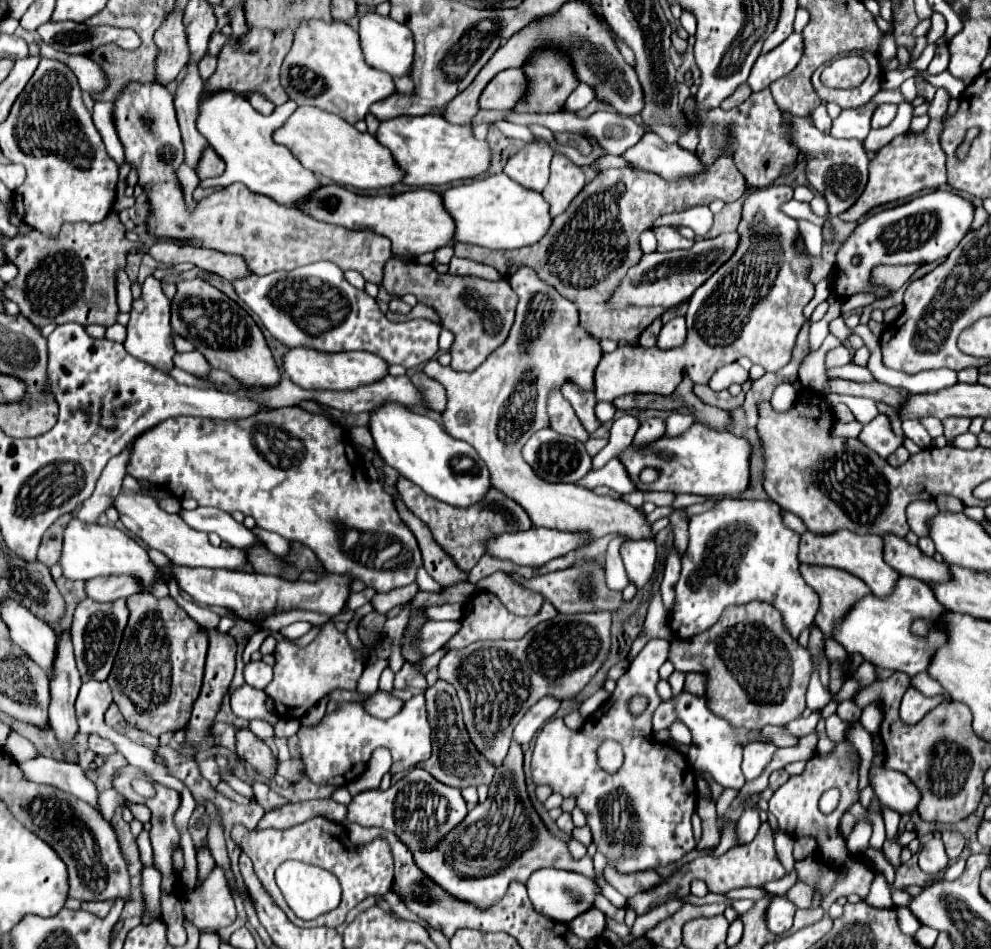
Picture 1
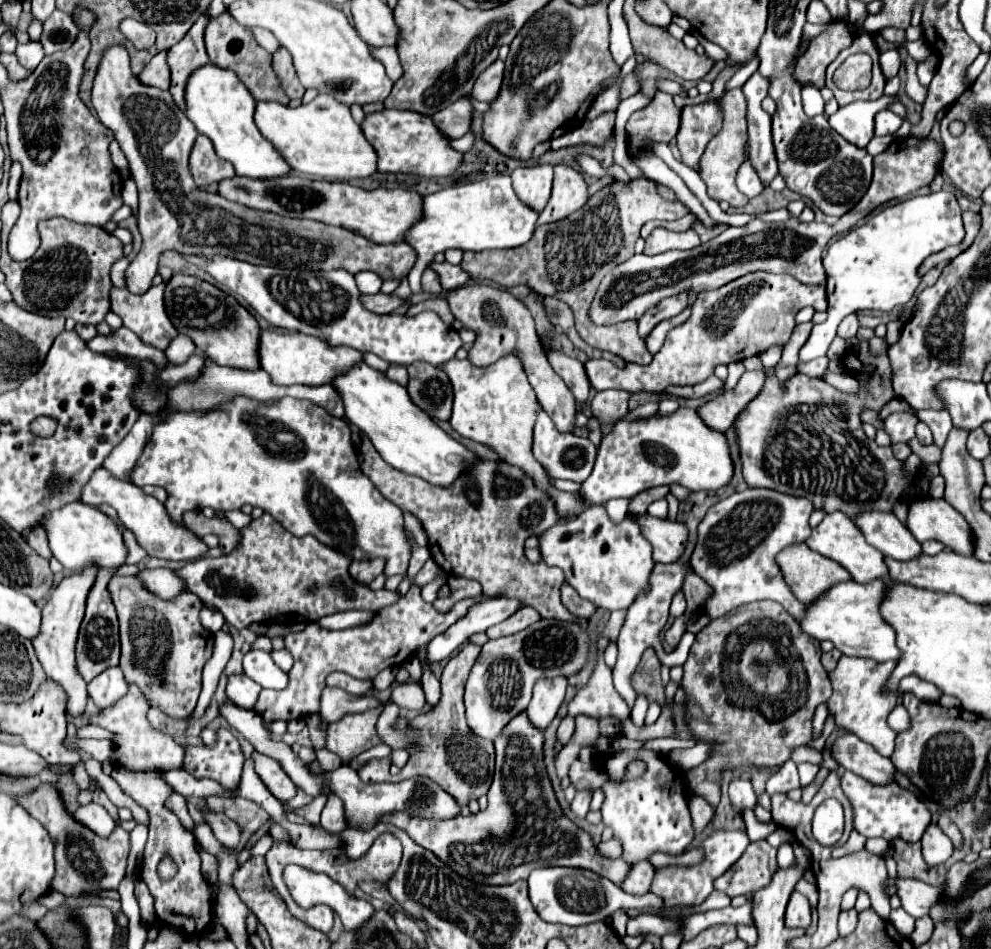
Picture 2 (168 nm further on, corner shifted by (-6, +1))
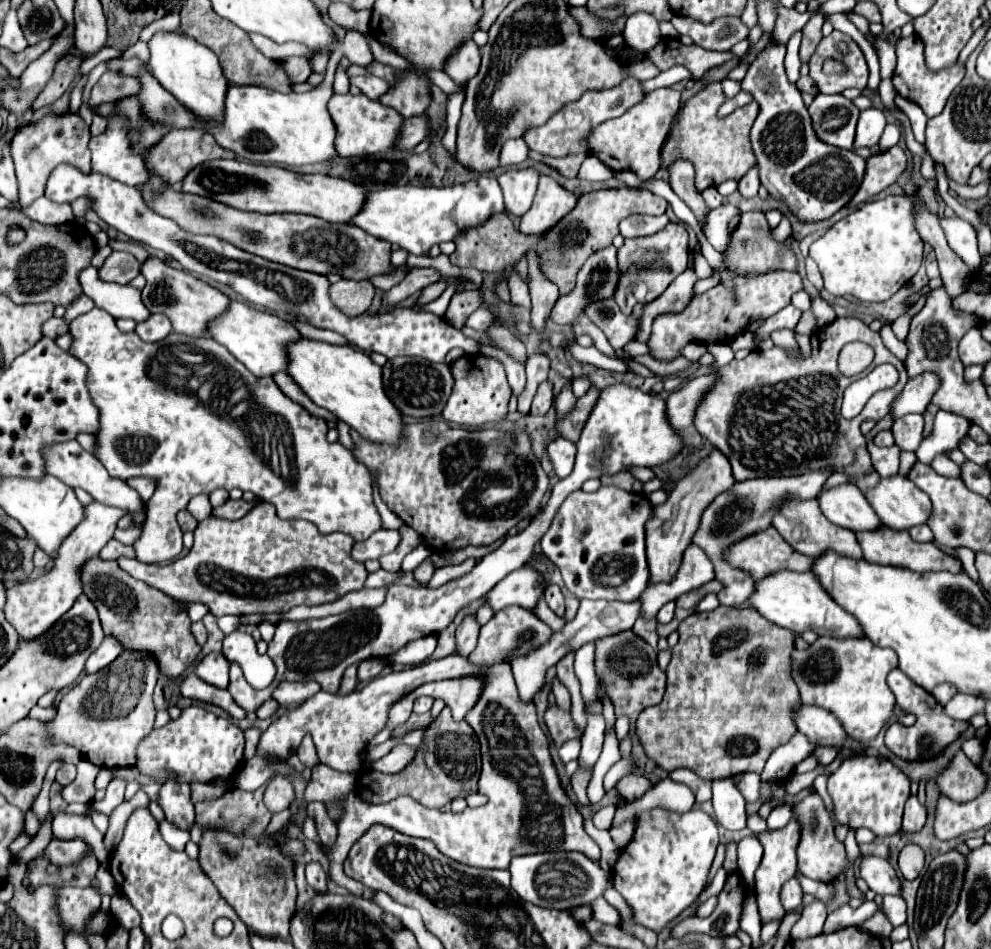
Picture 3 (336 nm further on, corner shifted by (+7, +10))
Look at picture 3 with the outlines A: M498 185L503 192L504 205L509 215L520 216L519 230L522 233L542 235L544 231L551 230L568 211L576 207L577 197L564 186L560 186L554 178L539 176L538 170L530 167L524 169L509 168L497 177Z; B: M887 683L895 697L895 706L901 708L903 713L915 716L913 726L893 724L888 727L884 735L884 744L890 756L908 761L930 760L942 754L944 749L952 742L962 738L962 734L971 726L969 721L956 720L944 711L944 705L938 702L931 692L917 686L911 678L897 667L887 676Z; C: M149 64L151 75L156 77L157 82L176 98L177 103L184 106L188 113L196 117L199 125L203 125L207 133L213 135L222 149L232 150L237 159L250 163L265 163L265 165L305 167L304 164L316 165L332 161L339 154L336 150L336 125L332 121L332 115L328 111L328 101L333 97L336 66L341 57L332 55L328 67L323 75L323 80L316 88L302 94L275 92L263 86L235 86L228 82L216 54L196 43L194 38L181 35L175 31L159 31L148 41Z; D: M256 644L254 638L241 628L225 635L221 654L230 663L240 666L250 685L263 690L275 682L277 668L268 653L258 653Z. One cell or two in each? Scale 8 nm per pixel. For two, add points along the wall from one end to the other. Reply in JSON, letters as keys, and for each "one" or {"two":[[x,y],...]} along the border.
{"A":{"two":[[539,176],[531,205],[521,217]]},"B":"one","C":{"two":[[230,84],[227,87],[222,123],[219,127],[211,127],[206,130]]},"D":"one"}

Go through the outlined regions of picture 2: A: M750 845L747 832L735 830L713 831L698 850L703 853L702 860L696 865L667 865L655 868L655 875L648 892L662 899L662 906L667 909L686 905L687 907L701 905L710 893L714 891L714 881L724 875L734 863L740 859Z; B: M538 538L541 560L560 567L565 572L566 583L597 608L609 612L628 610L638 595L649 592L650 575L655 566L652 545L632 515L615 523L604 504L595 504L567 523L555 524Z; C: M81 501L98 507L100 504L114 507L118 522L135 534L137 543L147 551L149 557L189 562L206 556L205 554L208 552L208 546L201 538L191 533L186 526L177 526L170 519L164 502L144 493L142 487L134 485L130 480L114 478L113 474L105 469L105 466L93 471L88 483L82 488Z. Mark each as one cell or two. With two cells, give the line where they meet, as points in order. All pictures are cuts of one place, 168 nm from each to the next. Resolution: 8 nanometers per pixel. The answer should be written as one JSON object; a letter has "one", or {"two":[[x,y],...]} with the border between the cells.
{"A":"one","B":"one","C":"one"}

